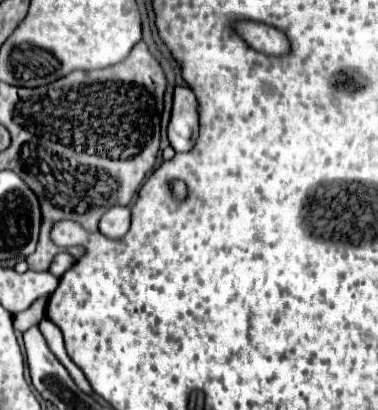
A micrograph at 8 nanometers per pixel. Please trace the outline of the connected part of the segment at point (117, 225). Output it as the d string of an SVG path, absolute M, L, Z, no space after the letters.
M113 206L109 208L101 222L99 222L99 232L109 236L109 238L121 238L131 224L131 210L125 206Z

